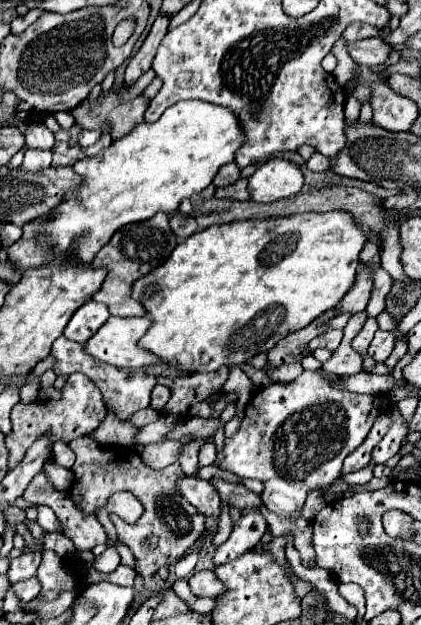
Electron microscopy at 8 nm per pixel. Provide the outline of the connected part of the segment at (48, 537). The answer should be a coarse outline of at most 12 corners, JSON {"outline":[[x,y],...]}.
{"outline":[[47,533],[44,550],[69,557],[73,542],[63,534]]}

